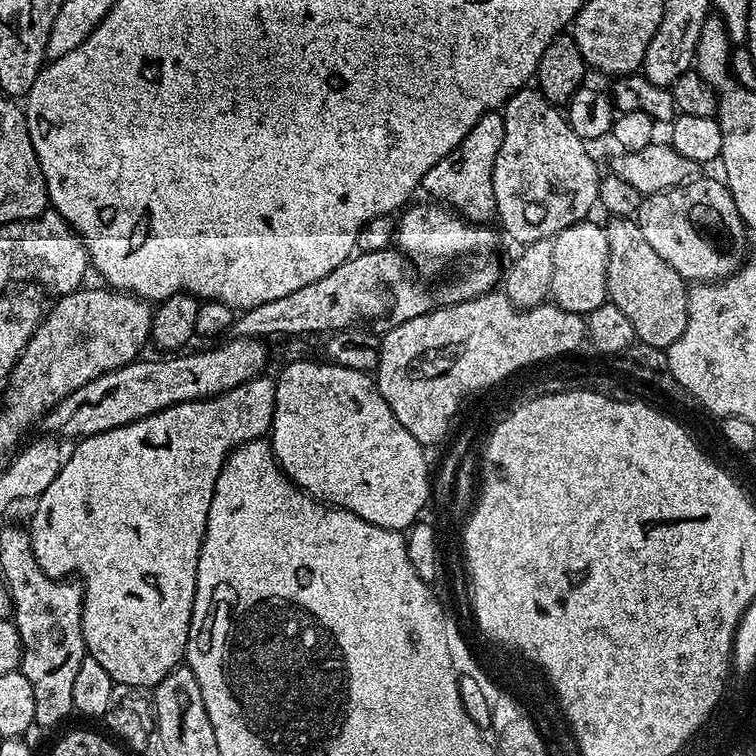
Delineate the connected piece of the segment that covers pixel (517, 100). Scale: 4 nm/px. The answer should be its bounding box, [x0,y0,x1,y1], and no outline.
[494,86,602,246]

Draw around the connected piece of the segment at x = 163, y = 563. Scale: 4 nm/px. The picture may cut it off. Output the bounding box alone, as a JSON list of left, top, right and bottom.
[30,374,276,689]

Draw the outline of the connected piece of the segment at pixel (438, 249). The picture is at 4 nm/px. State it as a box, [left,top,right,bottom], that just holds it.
[394,202,496,262]

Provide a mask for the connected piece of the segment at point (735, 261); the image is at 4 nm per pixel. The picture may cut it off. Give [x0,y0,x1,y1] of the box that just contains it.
[636,178,749,282]

